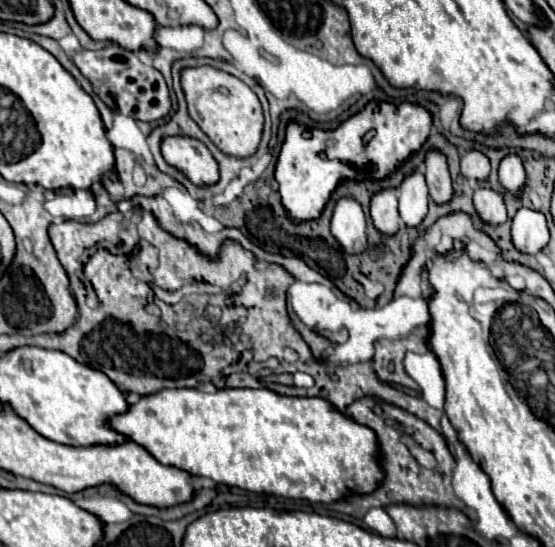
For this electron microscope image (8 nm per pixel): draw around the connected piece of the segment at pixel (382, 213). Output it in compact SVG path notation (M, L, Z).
M384 187L370 197L370 215L378 231L382 231L384 235L394 235L394 231L398 231L400 217L398 217L398 199L394 189Z

